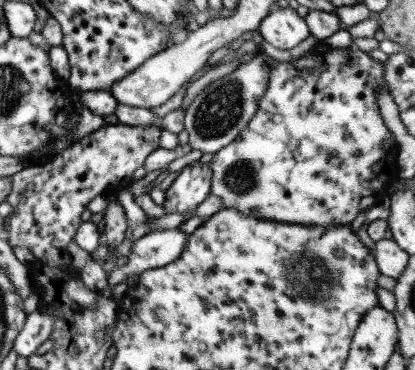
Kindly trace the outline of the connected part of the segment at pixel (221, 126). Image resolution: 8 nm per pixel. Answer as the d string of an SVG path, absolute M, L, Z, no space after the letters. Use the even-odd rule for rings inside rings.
M258 52L249 61L240 61L236 69L209 83L191 101L184 112L183 129L188 133L187 142L192 149L216 153L234 140L238 131L250 121L268 84L268 65L264 65L264 56Z

